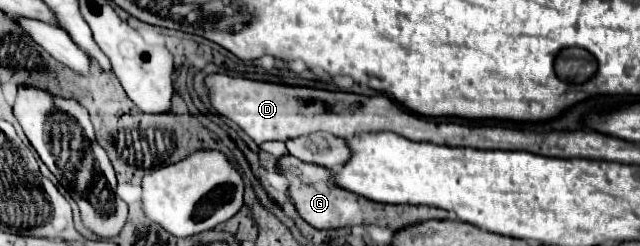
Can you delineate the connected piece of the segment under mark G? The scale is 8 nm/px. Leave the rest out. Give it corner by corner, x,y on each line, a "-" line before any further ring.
285,154
277,158
277,168
283,176
289,180
289,196
299,212
299,216
311,224
313,228
345,228
355,224
377,224
389,230
399,230
401,226
409,226
411,222
425,222
431,218
447,218
445,210
429,208
429,206
409,206
409,204
379,204
367,198
361,198
357,194
349,194
347,190
341,190
339,186
333,186
331,172
323,166
305,164
291,154

